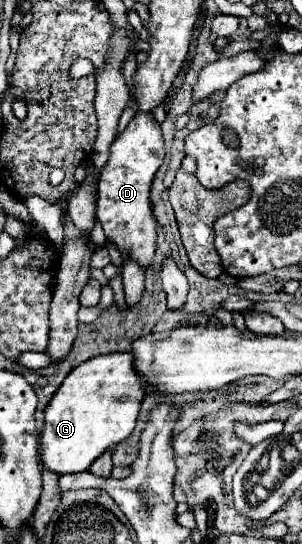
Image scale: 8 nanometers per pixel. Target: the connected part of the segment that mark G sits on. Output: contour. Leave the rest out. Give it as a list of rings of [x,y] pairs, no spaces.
[[[107,353],[77,365],[45,409],[41,461],[55,473],[81,473],[107,449],[127,439],[137,421],[147,381],[133,365],[133,353]]]

